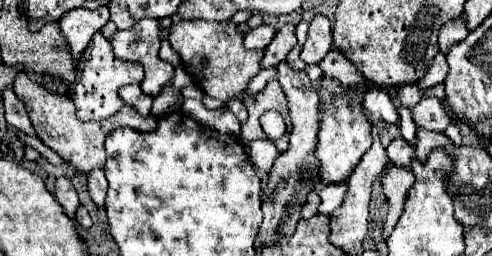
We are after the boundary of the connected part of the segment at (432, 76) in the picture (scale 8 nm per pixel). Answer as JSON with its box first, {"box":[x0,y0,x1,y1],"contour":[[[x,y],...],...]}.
{"box":[418,53,449,89],"contour":[[[439,53],[439,55],[435,57],[431,69],[429,69],[426,75],[418,82],[419,87],[421,87],[421,89],[427,89],[427,87],[433,87],[433,85],[443,83],[445,77],[447,77],[447,71],[449,71],[449,67],[447,67],[445,55]]]}

